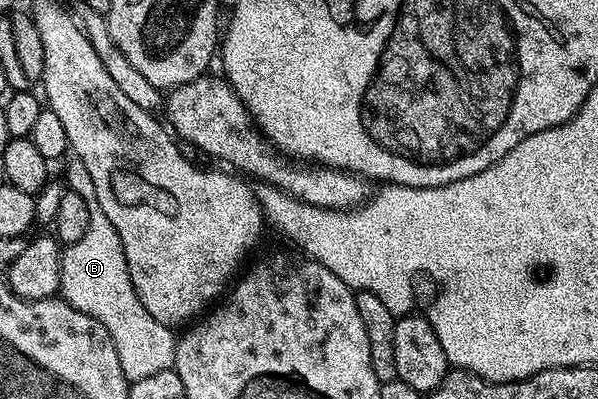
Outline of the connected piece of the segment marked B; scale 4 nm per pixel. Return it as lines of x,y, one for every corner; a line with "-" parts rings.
77,159
71,160
66,169
65,184
76,195
88,203
88,231
76,243
62,249
62,266
60,267
60,297
67,301
76,311
84,311
92,319
104,323
108,335
116,343
116,355
120,355
120,367
127,381
133,383
140,379
148,379
148,375
156,375
156,371
164,371
174,364
174,342
176,333
171,326
156,323
148,311
144,311
144,303
140,303
140,295
132,287
132,279
128,275
128,259
124,259
124,243
120,243
120,235
116,235
116,227
108,223
108,215
100,211
100,203
96,199
96,187
92,187
92,178
88,175
88,167

